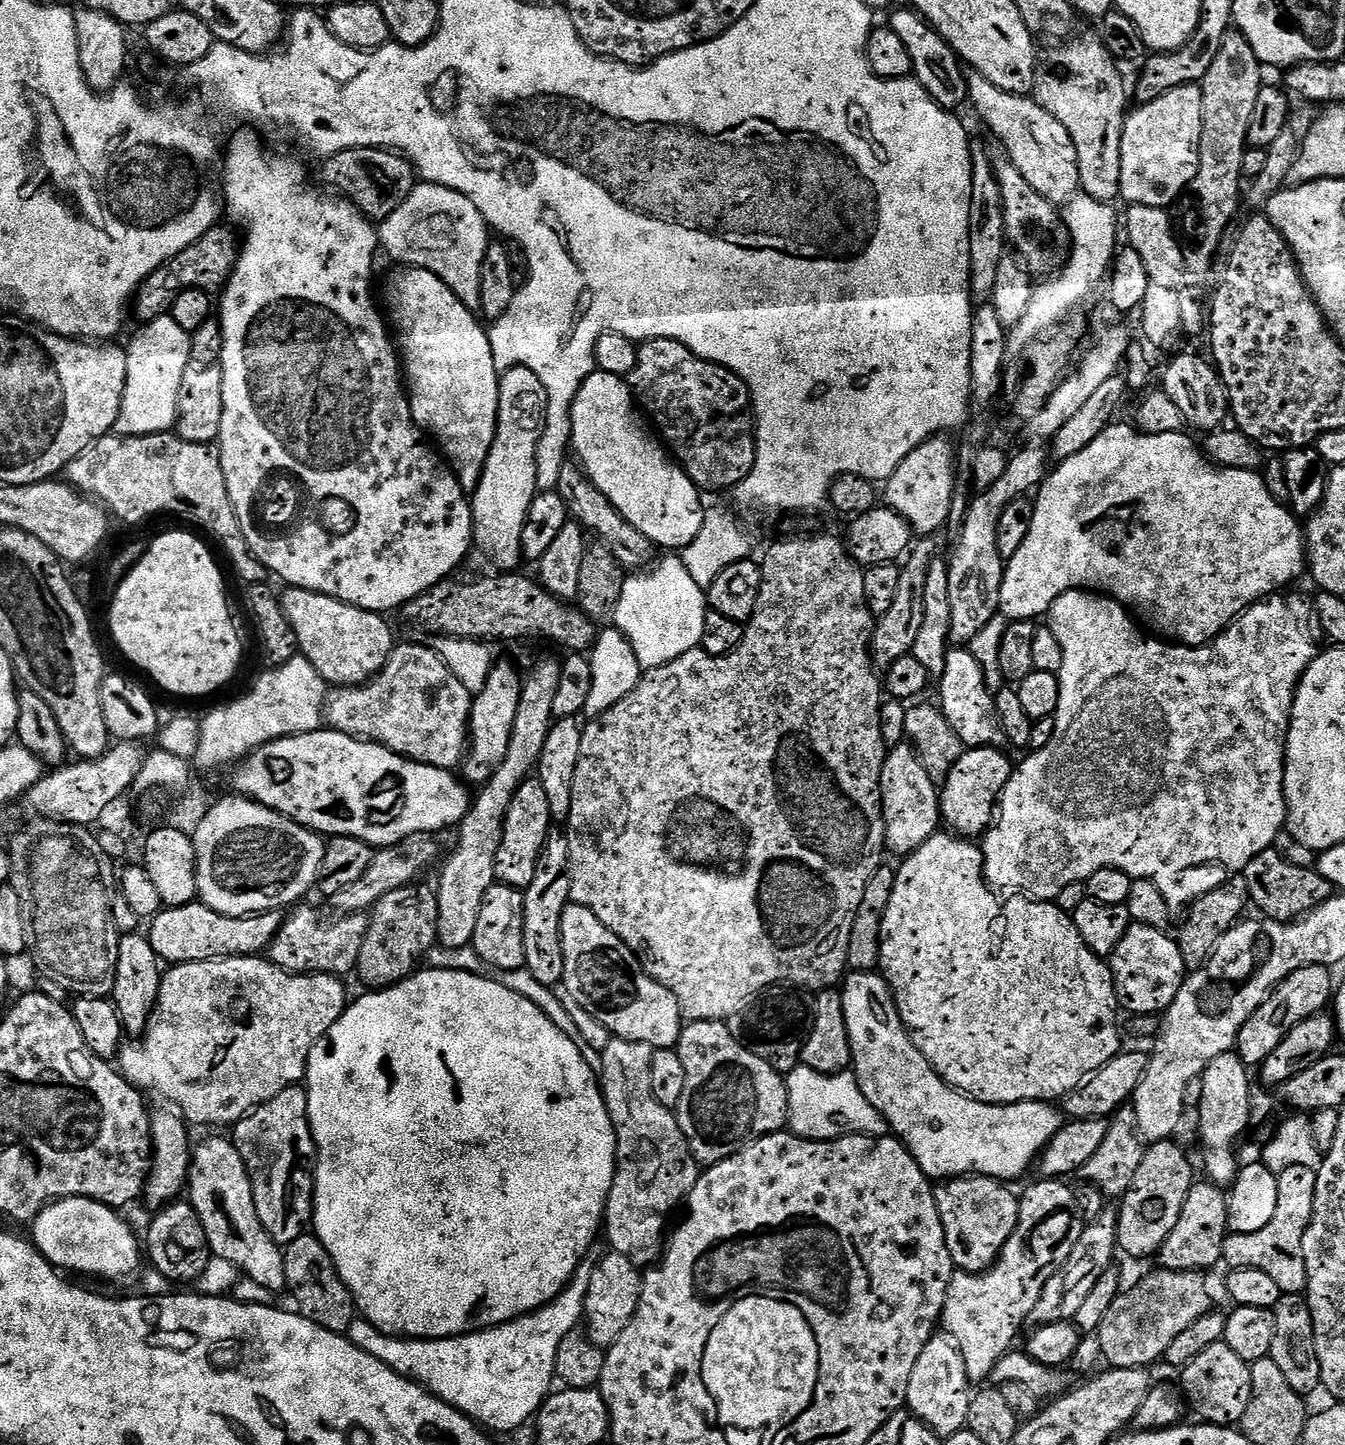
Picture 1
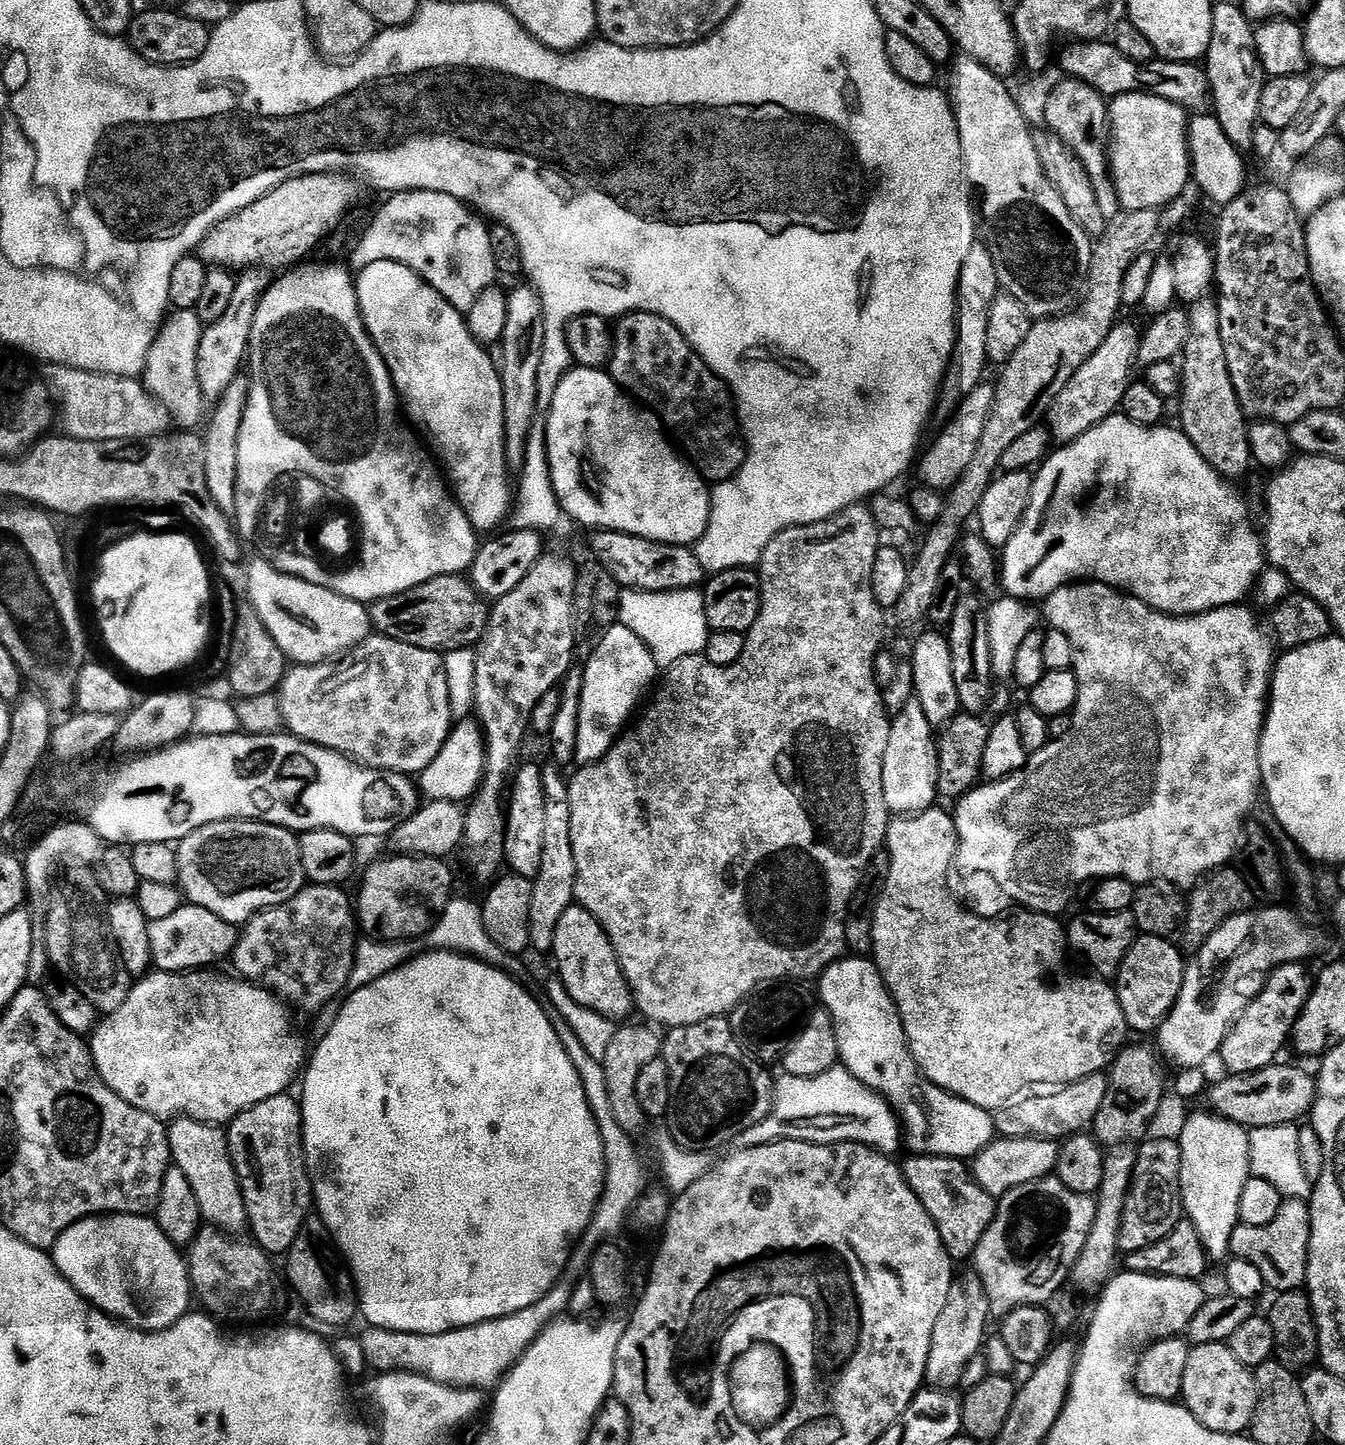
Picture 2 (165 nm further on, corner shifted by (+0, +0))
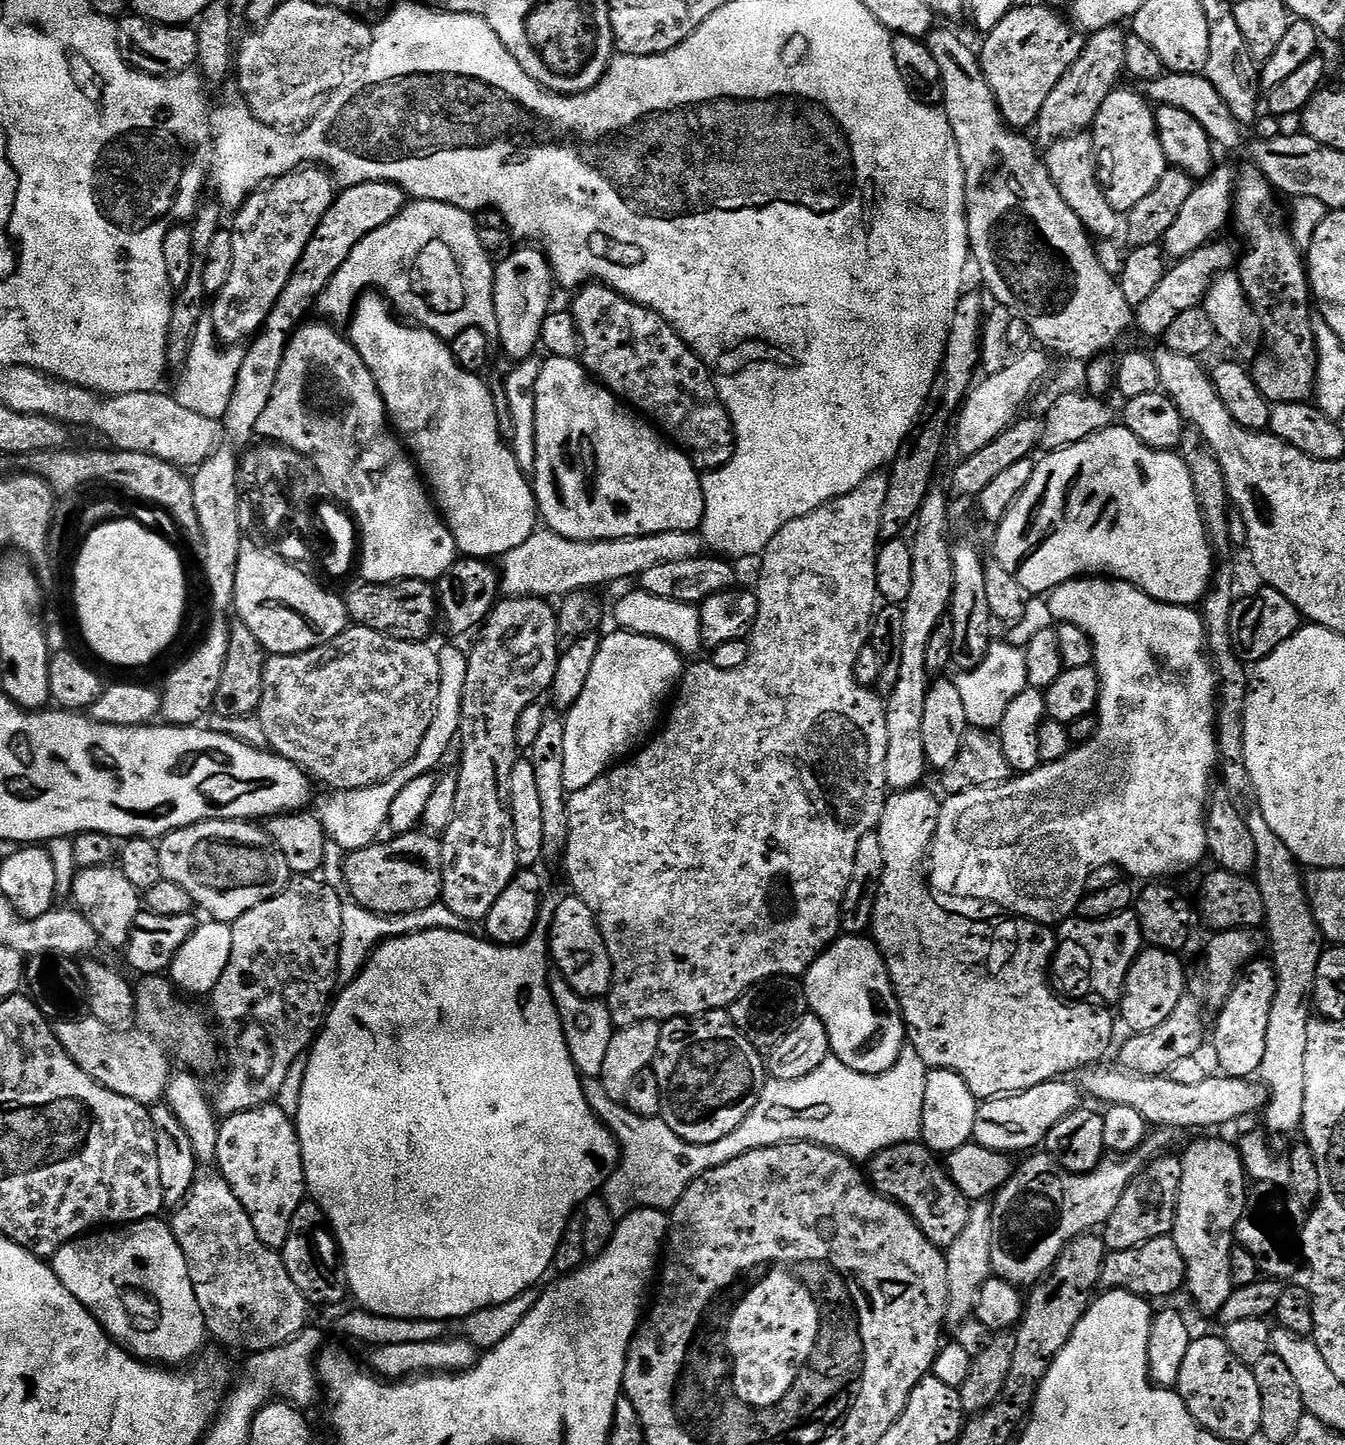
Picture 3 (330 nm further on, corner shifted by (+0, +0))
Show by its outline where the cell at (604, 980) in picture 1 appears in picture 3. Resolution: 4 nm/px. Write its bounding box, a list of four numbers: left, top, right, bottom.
[550,894,612,997]

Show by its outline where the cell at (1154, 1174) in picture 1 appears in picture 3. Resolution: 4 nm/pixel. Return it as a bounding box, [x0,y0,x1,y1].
[1102,1154,1182,1252]

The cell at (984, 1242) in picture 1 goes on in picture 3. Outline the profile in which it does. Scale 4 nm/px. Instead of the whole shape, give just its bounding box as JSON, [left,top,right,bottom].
[866,1142,972,1250]

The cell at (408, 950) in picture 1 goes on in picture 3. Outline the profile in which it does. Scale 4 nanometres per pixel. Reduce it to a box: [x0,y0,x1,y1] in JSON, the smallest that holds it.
[342,830,442,916]

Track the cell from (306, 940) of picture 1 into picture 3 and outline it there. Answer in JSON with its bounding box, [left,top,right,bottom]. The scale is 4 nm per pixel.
[210,876,342,1117]

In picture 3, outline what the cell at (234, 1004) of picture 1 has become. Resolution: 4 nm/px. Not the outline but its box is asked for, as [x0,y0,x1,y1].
[55,974,218,1106]

